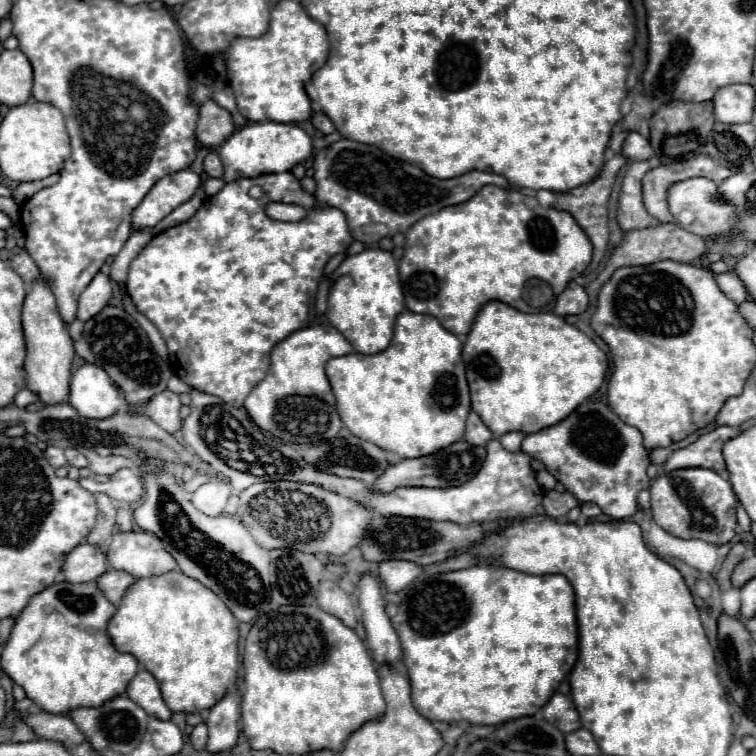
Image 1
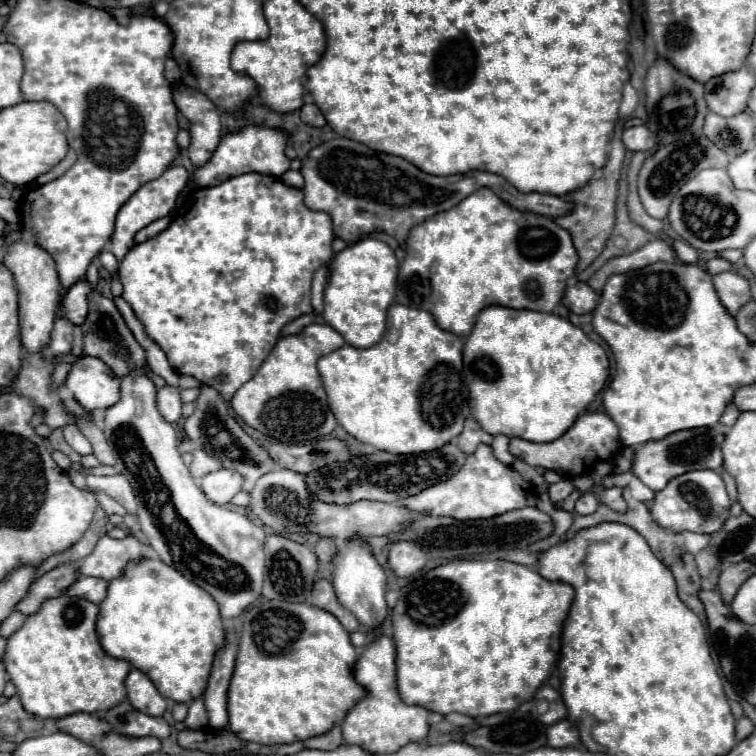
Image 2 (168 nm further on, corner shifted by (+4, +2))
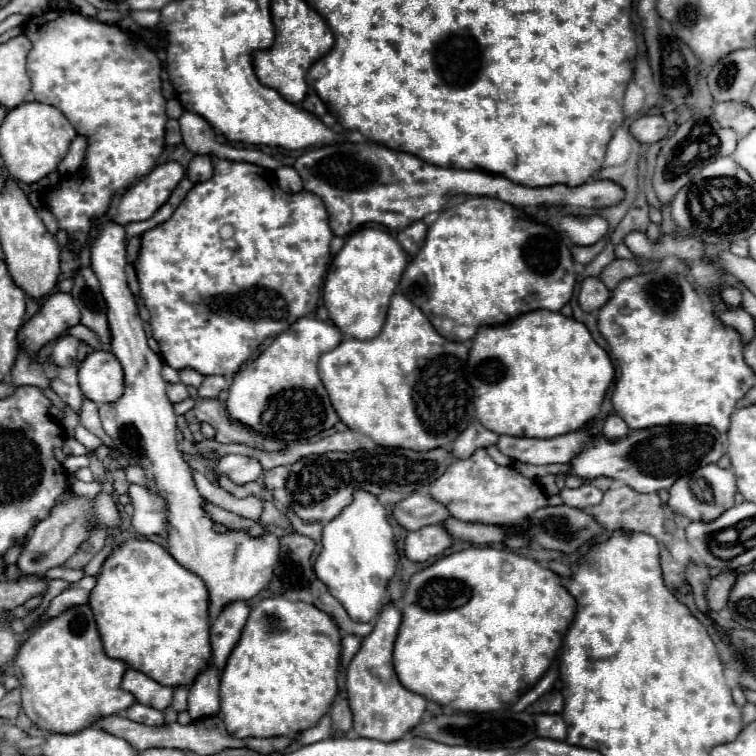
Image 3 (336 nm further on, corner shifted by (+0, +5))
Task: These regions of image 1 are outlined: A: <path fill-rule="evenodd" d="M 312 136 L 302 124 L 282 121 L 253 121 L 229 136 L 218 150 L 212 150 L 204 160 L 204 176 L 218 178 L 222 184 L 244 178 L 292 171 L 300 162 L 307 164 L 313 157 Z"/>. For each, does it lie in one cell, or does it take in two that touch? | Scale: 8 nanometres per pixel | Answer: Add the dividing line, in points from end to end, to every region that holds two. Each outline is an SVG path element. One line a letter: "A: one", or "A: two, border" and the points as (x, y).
A: two, border (216, 151), (223, 166), (221, 181)

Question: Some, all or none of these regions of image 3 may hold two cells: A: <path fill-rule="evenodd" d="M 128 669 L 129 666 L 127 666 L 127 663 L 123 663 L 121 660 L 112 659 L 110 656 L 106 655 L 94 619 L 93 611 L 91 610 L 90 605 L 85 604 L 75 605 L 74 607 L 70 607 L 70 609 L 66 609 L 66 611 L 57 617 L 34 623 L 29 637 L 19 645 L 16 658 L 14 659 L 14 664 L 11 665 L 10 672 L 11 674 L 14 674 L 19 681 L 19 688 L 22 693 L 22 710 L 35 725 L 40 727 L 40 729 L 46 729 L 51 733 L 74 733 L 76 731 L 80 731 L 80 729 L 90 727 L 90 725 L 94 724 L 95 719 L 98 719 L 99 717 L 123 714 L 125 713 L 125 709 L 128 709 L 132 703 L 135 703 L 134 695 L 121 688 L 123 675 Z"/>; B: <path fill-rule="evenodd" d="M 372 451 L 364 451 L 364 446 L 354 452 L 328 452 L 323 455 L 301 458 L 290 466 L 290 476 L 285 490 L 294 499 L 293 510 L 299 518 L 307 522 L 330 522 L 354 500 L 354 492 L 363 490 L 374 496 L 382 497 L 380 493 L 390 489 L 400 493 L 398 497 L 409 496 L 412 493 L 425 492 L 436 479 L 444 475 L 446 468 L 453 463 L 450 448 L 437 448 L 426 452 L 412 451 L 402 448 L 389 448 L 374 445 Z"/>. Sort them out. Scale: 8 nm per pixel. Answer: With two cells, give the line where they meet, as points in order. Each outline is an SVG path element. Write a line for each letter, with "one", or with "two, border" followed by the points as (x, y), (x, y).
A: one
B: one

